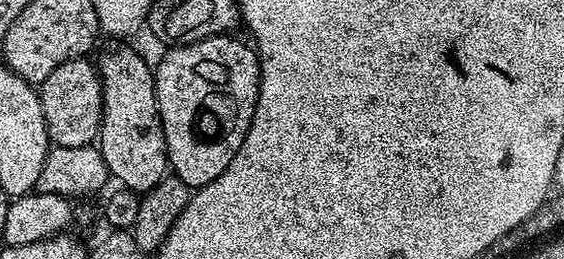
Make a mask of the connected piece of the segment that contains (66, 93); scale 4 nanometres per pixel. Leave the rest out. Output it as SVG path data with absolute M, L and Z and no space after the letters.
M87 56L75 57L54 67L54 71L50 71L38 86L48 140L55 147L86 147L100 136L104 91L99 68L88 60Z

